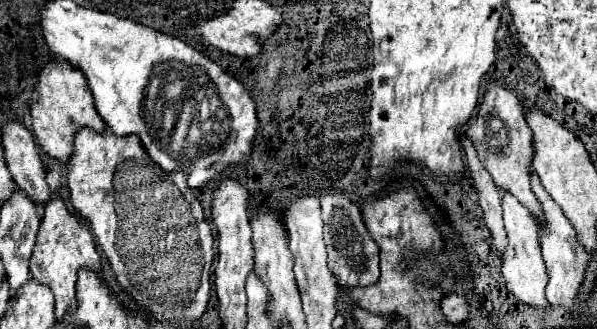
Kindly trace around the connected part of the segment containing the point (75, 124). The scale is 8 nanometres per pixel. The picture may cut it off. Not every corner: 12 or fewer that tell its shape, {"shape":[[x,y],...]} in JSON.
{"shape":[[67,61],[37,75],[37,145],[67,163],[73,135],[103,129],[85,75]]}

